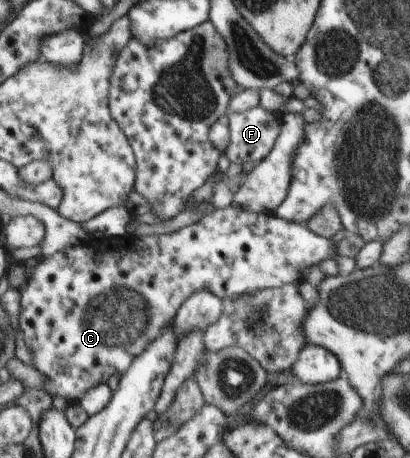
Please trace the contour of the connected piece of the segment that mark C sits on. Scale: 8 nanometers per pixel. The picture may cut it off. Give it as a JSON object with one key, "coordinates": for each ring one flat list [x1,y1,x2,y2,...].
{"coordinates":[[231,205,222,209,214,209,211,213,204,215,201,220,195,224,181,228,178,232,171,234,162,234,160,236,138,236,124,235,123,237,110,237,98,240,88,240,79,244,66,246,64,250,52,254,52,256,41,256,30,264,30,278,26,288,20,290,20,313,19,313,19,328,22,330,23,340,28,350,32,352,32,366,42,374,44,380,43,390,46,390,50,397,61,396,68,403,76,404,92,390,94,386,106,383,111,376,122,374,128,370,130,362,138,354,142,354,148,346,148,342,156,340,160,336,160,330,164,330,164,326,168,326,174,321,180,306,186,302,190,294,195,294,198,290,212,290,218,298,239,298,240,294,253,294,256,290,272,289,283,286,288,283,300,283,302,272,309,268,318,265,321,261,327,258,336,256,338,248,333,244,330,238,324,238,314,234,309,230,306,224,297,224,288,222,284,218,275,216,274,213,254,213,244,208]]}

